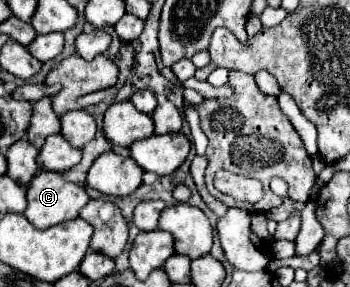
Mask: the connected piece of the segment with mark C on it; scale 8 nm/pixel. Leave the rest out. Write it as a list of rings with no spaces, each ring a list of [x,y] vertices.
[[[41,170],[27,186],[25,216],[35,228],[49,228],[79,216],[79,210],[89,202],[81,184],[67,182],[57,172]]]

